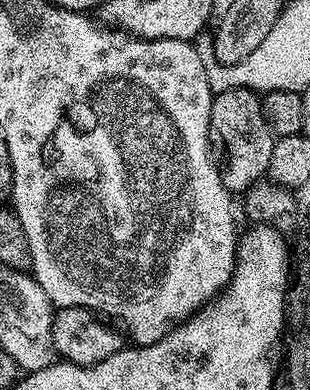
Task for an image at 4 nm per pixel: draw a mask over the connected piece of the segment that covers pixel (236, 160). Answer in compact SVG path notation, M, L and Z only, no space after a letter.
M235 87L213 94L208 141L213 156L218 160L222 185L229 193L247 192L267 176L276 139L266 125L260 101L261 96L248 87Z

